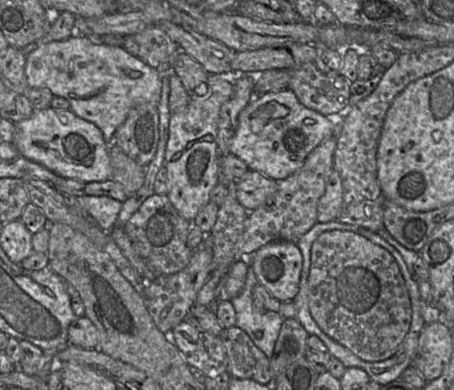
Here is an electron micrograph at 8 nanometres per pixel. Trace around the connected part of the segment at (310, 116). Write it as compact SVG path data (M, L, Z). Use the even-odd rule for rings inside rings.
M290 89L268 92L254 99L240 112L238 127L230 140L230 154L243 160L252 171L279 181L299 170L307 156L334 134L335 121L304 106Z

